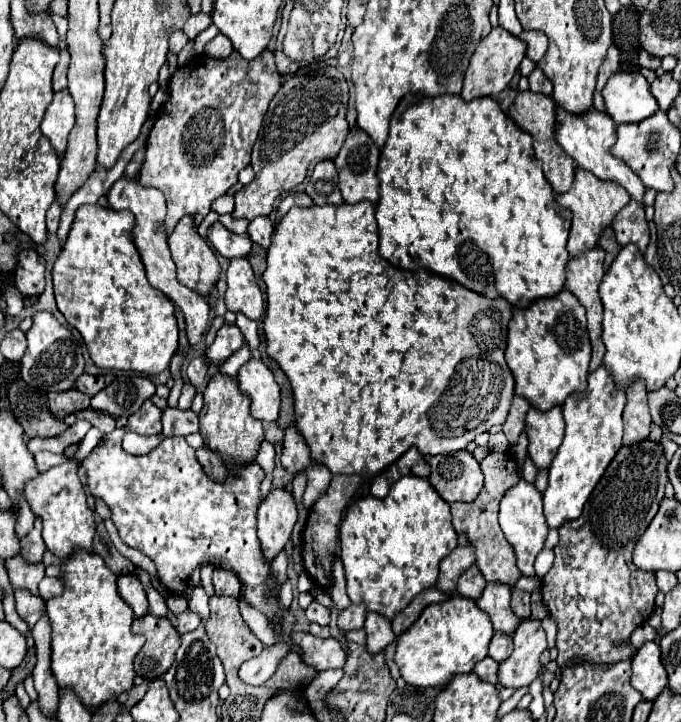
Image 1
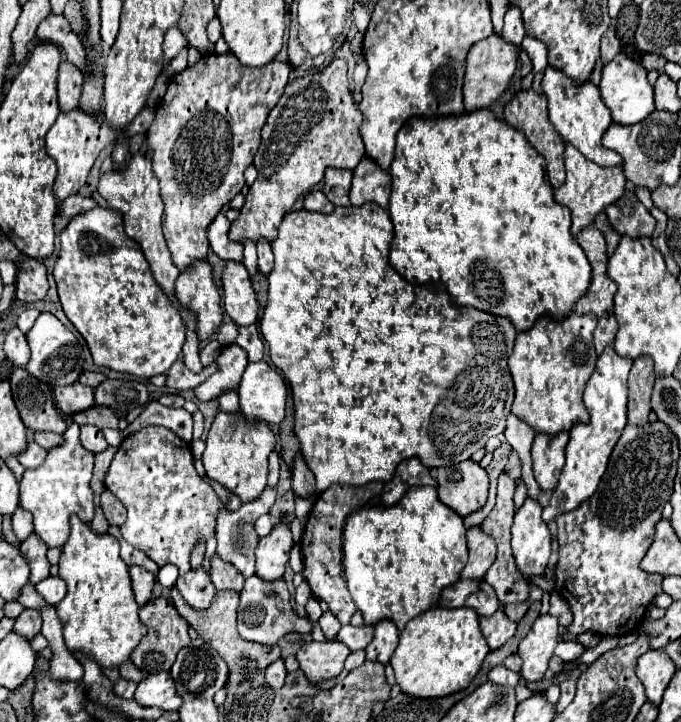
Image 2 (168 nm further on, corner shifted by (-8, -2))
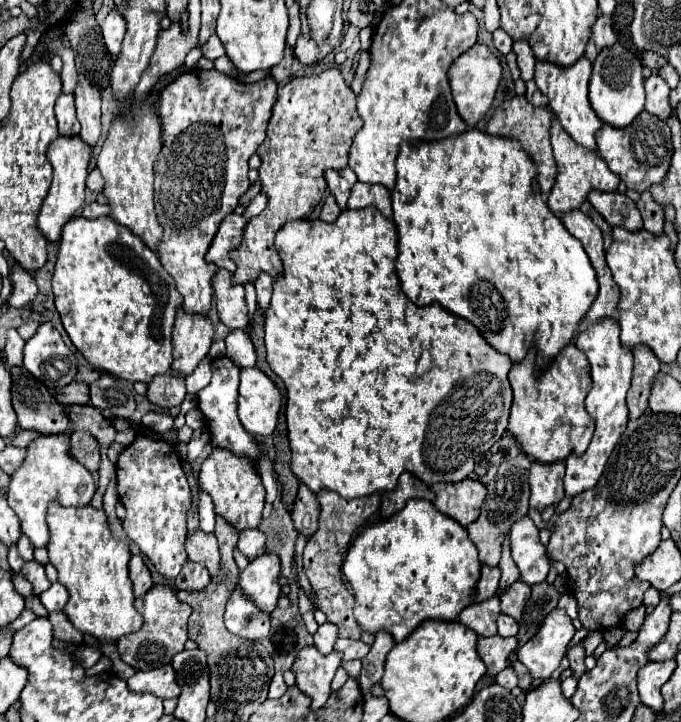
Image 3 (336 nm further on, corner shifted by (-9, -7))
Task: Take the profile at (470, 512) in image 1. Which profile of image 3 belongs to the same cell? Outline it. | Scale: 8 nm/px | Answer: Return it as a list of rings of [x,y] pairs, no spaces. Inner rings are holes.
[[[516,580],[512,586],[508,586],[508,590],[500,596],[500,610],[502,614],[514,618],[516,622],[520,622],[522,618],[522,610],[526,606],[526,600],[530,598],[530,586]]]

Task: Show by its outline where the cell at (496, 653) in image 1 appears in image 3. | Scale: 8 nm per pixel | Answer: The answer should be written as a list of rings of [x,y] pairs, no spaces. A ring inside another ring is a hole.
[[[514,662],[514,670],[516,670],[516,674],[518,674],[518,688],[522,688],[524,692],[528,692],[530,690],[530,684],[532,684],[532,676],[530,676],[530,672],[520,664],[520,662]]]

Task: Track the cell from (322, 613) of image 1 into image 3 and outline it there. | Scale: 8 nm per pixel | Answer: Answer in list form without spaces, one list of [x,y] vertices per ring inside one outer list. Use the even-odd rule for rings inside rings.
[[[326,622],[318,628],[318,632],[314,634],[314,646],[320,650],[320,654],[330,654],[334,648],[334,642],[338,640],[338,630],[334,624]]]

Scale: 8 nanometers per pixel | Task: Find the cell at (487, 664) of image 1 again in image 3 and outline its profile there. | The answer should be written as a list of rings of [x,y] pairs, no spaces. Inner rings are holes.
[[[506,668],[506,670],[502,670],[502,672],[496,676],[496,684],[504,686],[506,690],[514,690],[514,688],[518,686],[518,678],[516,678],[514,668]]]

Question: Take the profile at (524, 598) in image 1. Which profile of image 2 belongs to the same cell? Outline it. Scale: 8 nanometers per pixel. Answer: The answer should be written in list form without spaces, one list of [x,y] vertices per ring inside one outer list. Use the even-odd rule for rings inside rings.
[[[523,601],[523,603],[511,603],[511,605],[505,605],[505,613],[511,621],[521,621],[523,615],[527,613],[529,609],[529,601]]]

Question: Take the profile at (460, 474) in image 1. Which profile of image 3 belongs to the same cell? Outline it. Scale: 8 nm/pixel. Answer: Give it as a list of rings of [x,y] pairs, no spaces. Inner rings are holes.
[[[470,478],[456,484],[436,484],[432,490],[436,492],[436,510],[462,526],[468,526],[478,518],[486,498],[486,486]]]

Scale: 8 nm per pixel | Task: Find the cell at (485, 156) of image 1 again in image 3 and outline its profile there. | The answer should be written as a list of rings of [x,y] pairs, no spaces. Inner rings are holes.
[[[476,128],[466,130],[464,134],[452,136],[448,140],[440,140],[440,142],[404,142],[400,148],[398,160],[396,160],[396,168],[398,168],[398,178],[396,178],[396,186],[392,190],[392,208],[394,208],[394,222],[398,228],[398,236],[400,236],[400,244],[398,244],[400,254],[396,258],[396,270],[398,270],[398,278],[400,278],[400,286],[402,286],[404,294],[416,306],[428,306],[432,302],[438,302],[452,314],[472,322],[480,330],[480,334],[484,334],[484,340],[488,344],[492,344],[492,348],[496,352],[510,356],[512,364],[522,362],[526,358],[528,350],[534,348],[536,350],[536,370],[538,372],[546,370],[546,366],[556,358],[556,354],[560,354],[560,350],[572,342],[580,320],[586,316],[586,312],[590,310],[592,302],[598,296],[598,282],[596,282],[596,272],[594,272],[582,244],[568,234],[562,220],[556,214],[552,214],[552,210],[548,210],[540,192],[536,192],[536,188],[534,188],[536,166],[528,158],[528,154],[520,146],[520,142],[516,142],[512,138],[490,136]]]

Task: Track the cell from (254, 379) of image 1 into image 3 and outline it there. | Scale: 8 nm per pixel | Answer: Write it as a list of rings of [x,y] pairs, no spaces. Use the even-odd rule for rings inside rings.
[[[258,368],[240,372],[238,388],[238,418],[252,436],[268,436],[274,432],[282,394],[274,382]]]

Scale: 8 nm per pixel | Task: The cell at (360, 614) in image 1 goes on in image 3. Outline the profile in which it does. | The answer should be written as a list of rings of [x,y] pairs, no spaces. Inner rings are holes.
[[[340,638],[334,646],[336,652],[342,654],[342,660],[354,660],[354,658],[364,658],[370,652],[370,646],[364,644],[362,640],[348,640],[348,638]]]

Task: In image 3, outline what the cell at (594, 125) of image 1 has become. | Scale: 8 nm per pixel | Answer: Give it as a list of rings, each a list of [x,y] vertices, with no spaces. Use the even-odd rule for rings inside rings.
[[[582,56],[576,64],[572,66],[558,66],[552,62],[536,62],[536,72],[534,72],[534,82],[538,86],[538,90],[548,96],[550,100],[550,108],[554,110],[556,118],[560,120],[562,128],[584,148],[588,150],[596,150],[596,142],[594,142],[594,134],[596,130],[602,126],[602,120],[596,116],[596,112],[592,110],[592,106],[588,104],[588,78],[592,72],[592,64],[586,56]]]

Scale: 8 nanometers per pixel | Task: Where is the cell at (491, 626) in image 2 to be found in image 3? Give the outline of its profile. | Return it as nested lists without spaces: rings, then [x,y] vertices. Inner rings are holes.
[[[490,636],[490,638],[478,638],[478,654],[486,664],[486,676],[496,678],[498,672],[502,672],[506,666],[510,666],[510,656],[516,652],[518,640],[502,638],[502,636]]]

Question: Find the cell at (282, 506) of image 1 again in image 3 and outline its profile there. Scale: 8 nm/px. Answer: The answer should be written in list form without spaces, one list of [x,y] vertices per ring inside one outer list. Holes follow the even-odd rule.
[[[262,554],[240,572],[238,586],[262,614],[270,614],[280,596],[278,576],[280,562],[276,560],[276,554]]]

